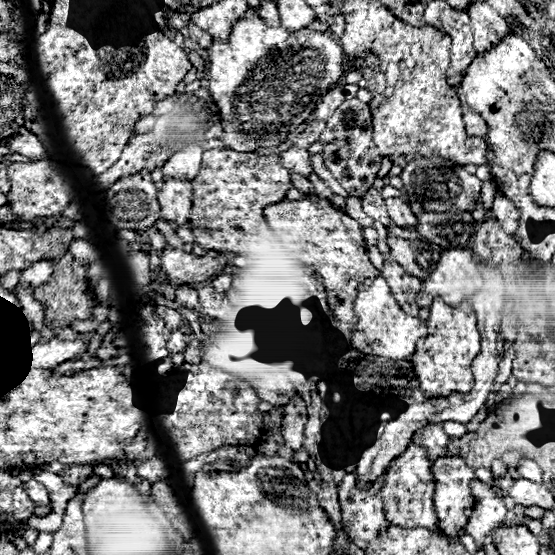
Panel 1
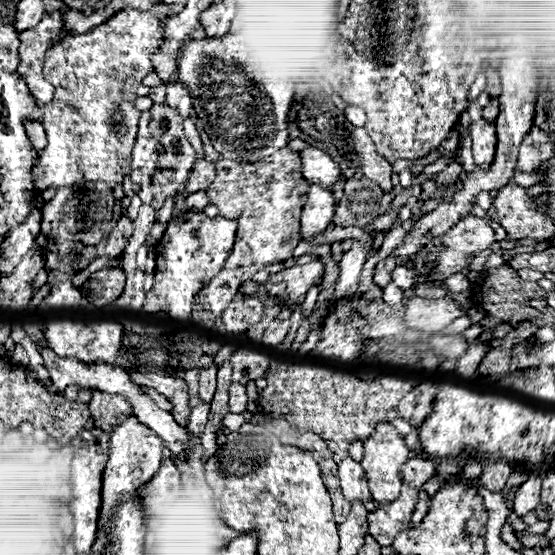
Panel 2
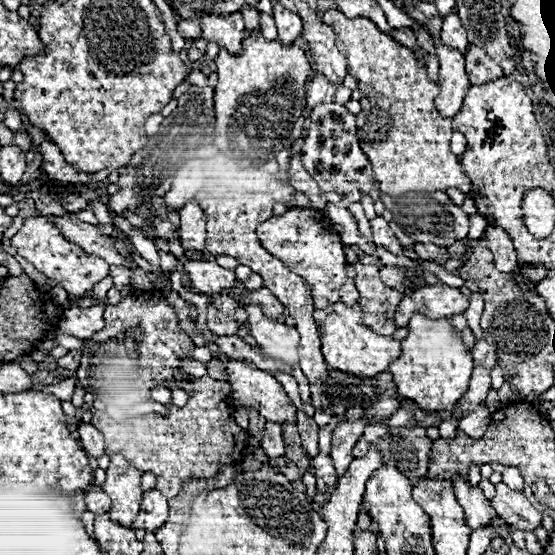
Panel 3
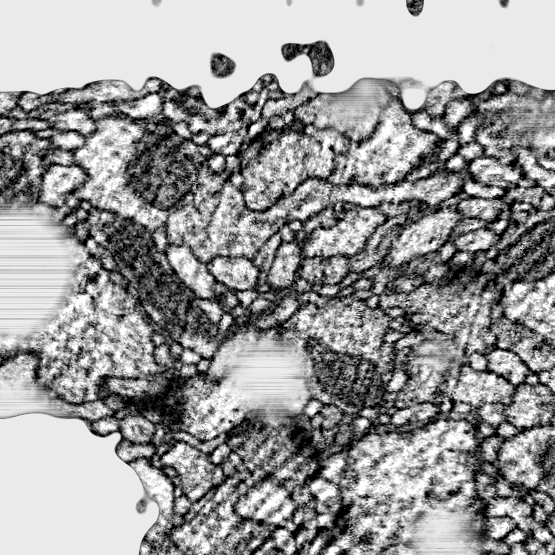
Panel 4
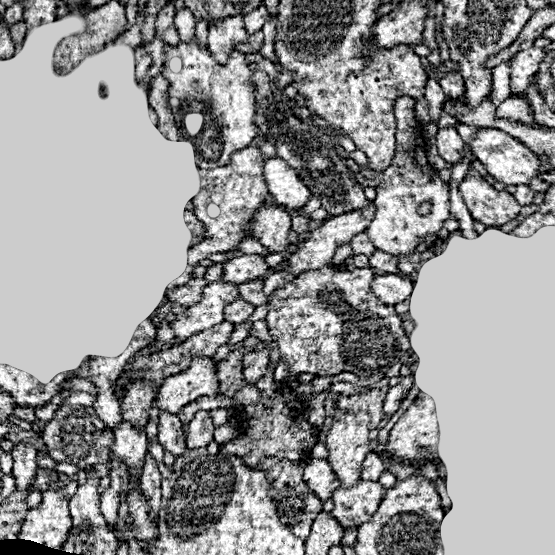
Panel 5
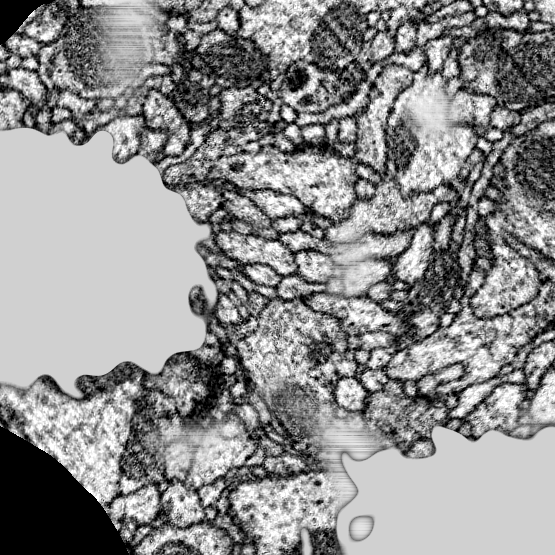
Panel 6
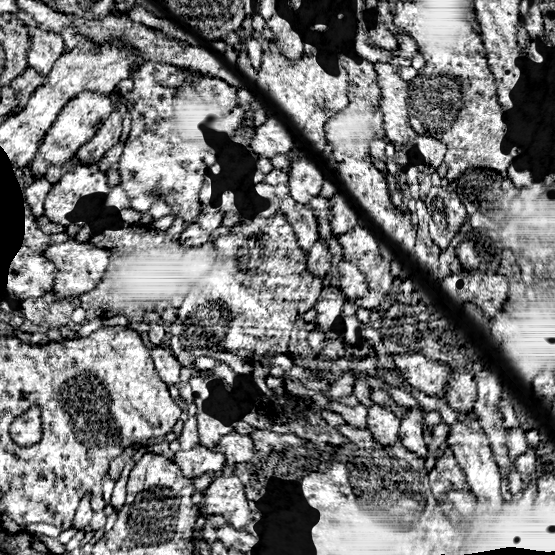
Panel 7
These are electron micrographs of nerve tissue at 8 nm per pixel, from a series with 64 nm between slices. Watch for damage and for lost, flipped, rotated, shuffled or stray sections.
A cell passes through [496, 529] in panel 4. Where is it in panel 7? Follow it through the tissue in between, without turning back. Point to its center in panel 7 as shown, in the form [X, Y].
[83, 514]

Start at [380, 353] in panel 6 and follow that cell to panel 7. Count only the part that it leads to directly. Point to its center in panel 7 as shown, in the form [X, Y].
[211, 218]

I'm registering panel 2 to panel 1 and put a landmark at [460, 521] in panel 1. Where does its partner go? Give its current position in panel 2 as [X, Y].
[81, 497]

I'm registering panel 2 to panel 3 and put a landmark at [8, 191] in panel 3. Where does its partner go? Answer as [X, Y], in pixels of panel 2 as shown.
[489, 184]

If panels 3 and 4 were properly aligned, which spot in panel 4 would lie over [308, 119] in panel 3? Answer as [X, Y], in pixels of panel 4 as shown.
[170, 123]

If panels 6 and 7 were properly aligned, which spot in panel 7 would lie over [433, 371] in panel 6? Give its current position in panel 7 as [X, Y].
[168, 198]

